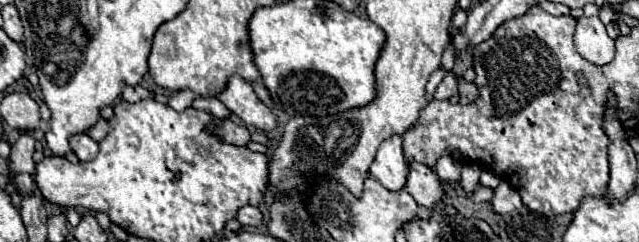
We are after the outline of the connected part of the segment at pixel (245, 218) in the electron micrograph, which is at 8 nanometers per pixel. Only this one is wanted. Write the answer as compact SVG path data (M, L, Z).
M245 206L239 210L237 214L237 220L243 224L243 226L261 226L265 222L265 216L259 208L251 208L251 206Z

